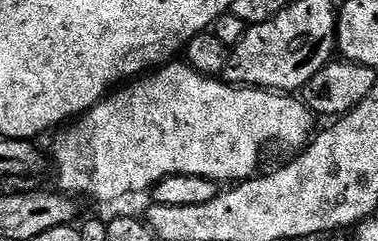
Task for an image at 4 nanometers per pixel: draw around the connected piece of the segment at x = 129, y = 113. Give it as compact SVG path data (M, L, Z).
M173 60L160 68L154 69L152 72L146 73L144 76L138 77L136 80L130 81L128 84L122 85L116 92L110 93L92 106L86 114L80 115L76 120L70 121L56 135L58 138L53 142L51 166L52 169L53 166L57 169L58 184L56 183L56 185L64 193L70 196L80 196L82 199L84 199L83 197L94 198L97 202L113 202L116 198L125 198L132 190L146 189L145 191L148 191L150 188L156 186L157 183L162 182L169 174L203 176L218 184L236 184L244 182L246 178L254 177L262 169L262 167L260 168L261 153L272 142L278 142L285 150L293 150L289 152L300 151L310 141L311 135L314 133L313 122L315 122L314 115L309 113L309 109L305 107L304 101L300 97L290 96L285 92L258 90L251 86L231 86L220 77L208 78L205 74L195 72L184 61Z

